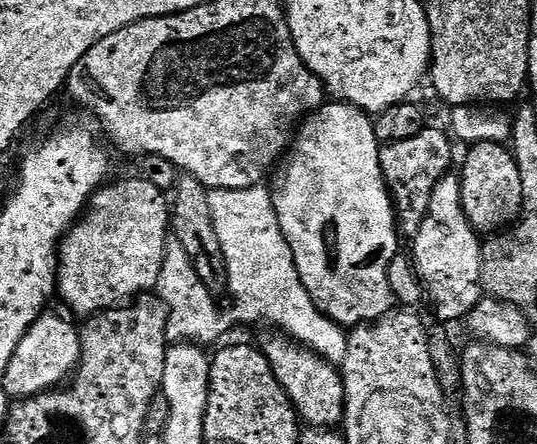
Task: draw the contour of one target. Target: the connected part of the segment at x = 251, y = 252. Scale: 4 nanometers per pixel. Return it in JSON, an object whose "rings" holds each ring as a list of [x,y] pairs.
{"rings":[[[260,184],[240,190],[208,190],[209,208],[221,240],[227,270],[226,289],[230,291],[232,308],[219,311],[214,293],[201,284],[185,248],[174,236],[168,237],[165,260],[155,290],[167,306],[167,341],[171,344],[208,344],[222,334],[243,324],[271,324],[314,351],[331,365],[340,365],[348,351],[346,331],[316,308],[315,301],[301,282],[293,260],[292,249],[277,224],[270,189]]]}

